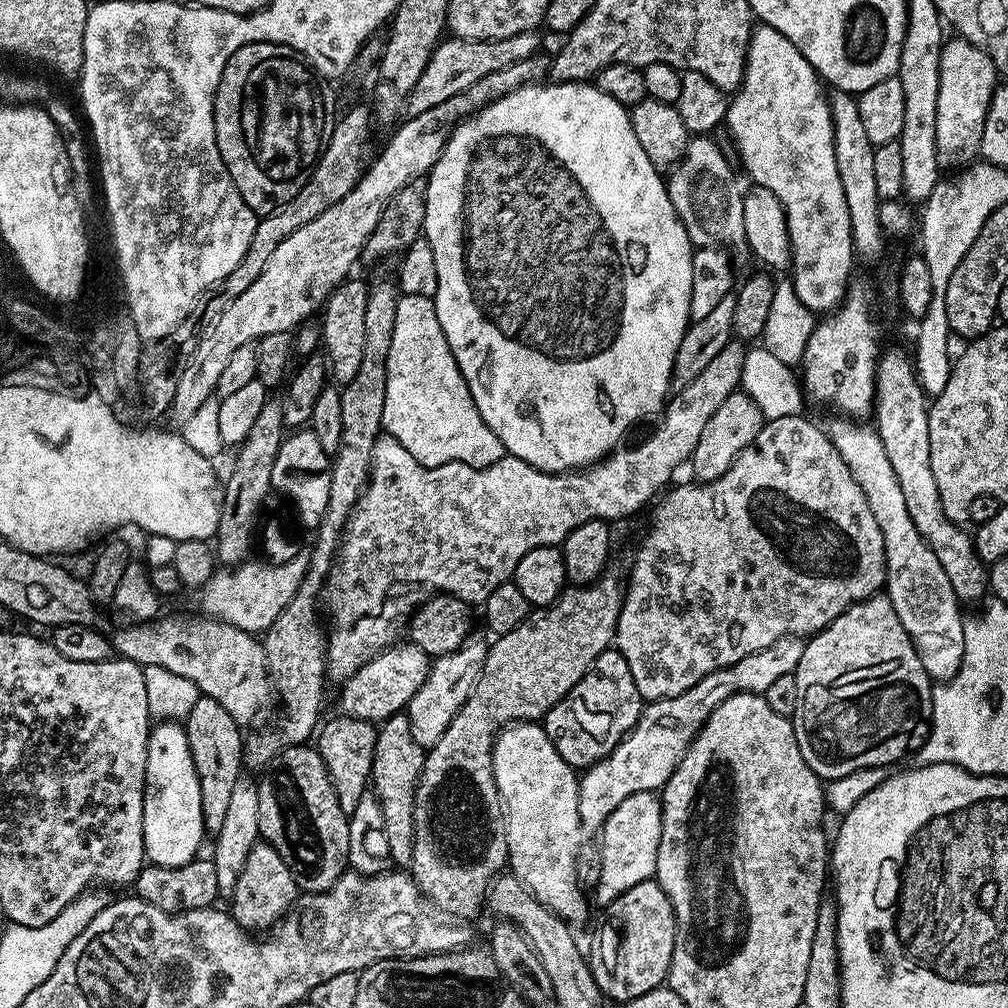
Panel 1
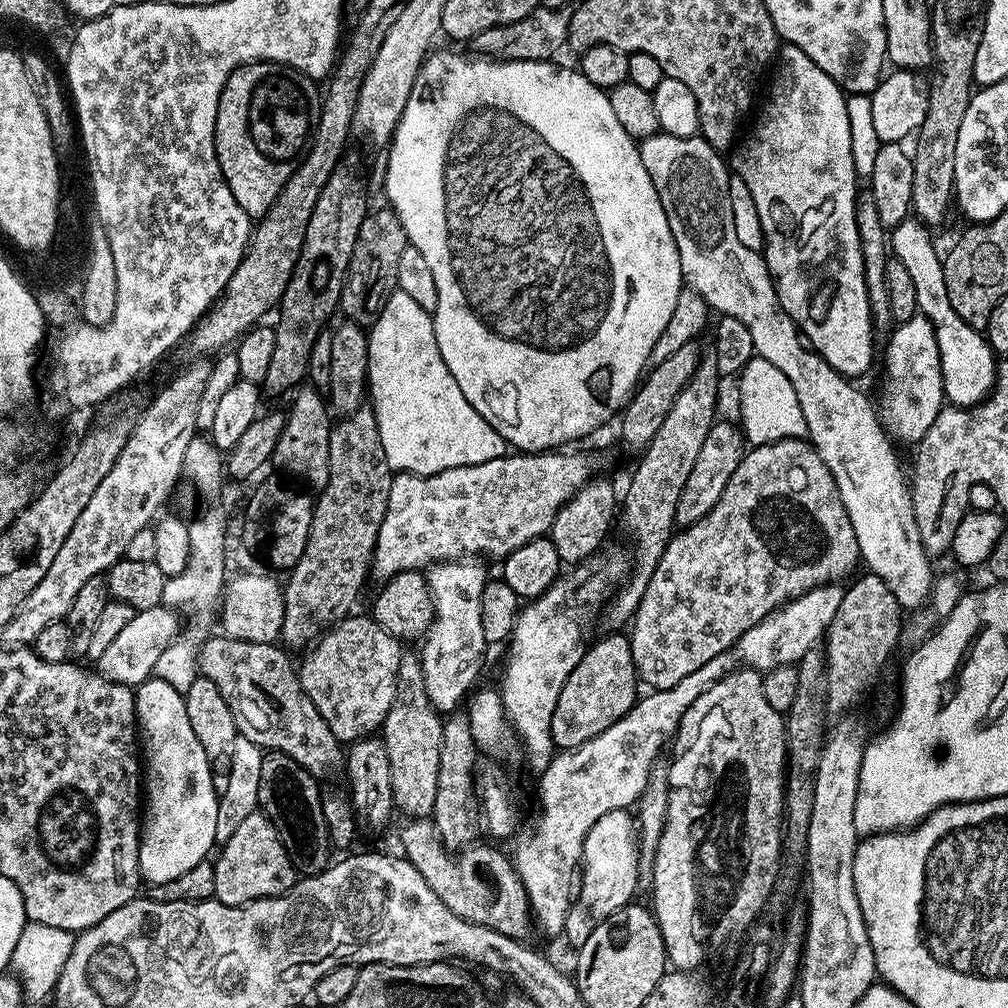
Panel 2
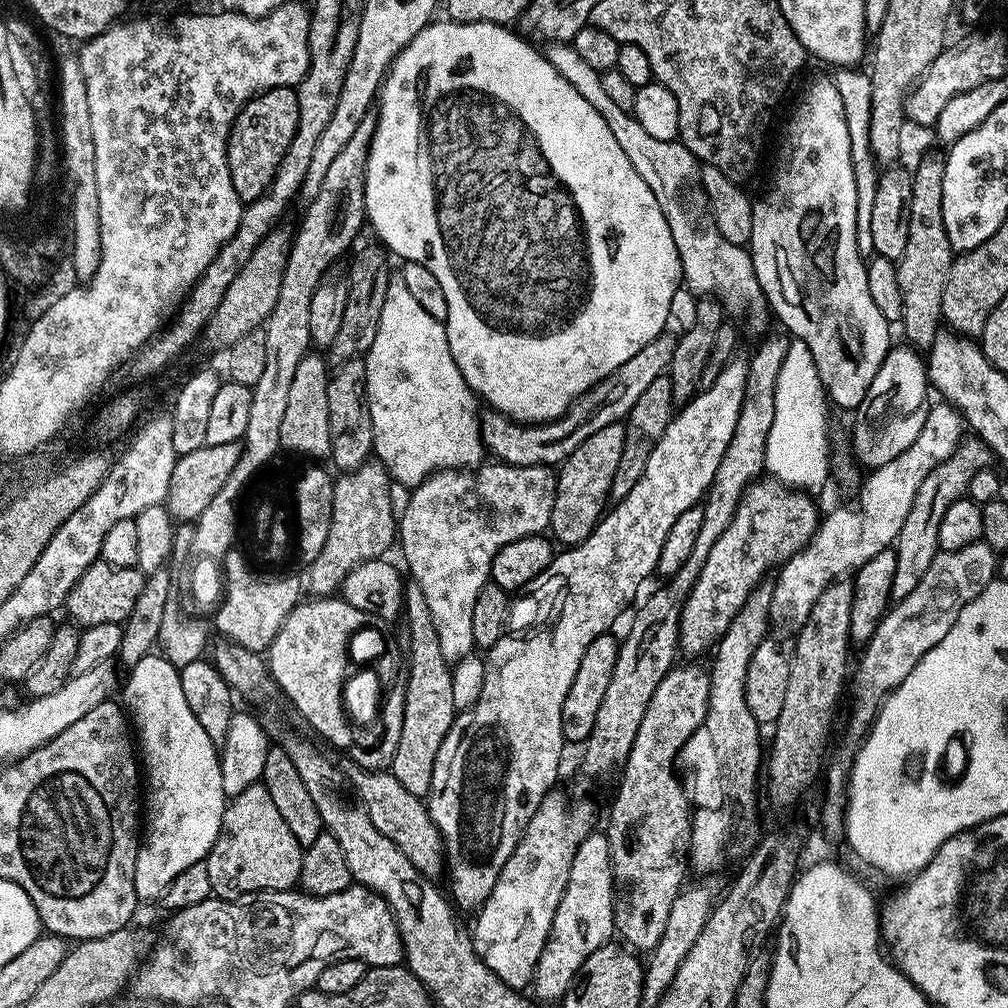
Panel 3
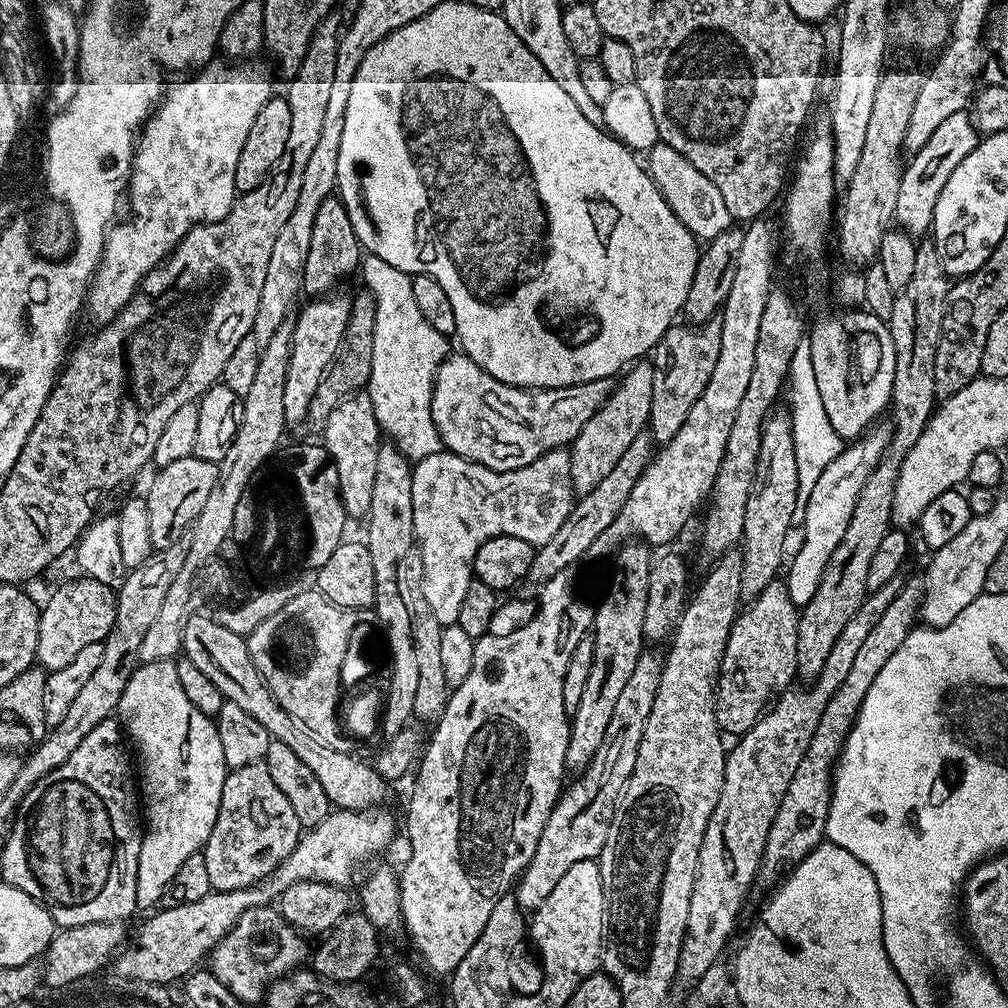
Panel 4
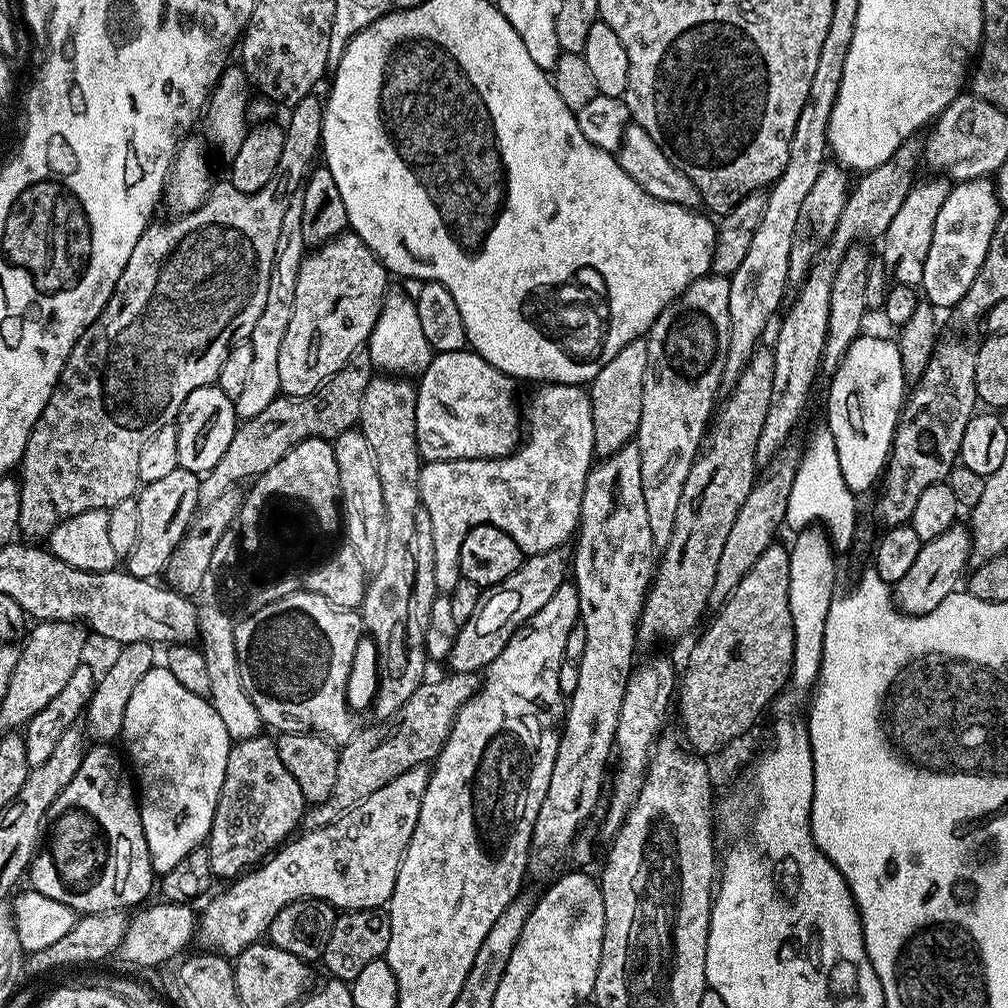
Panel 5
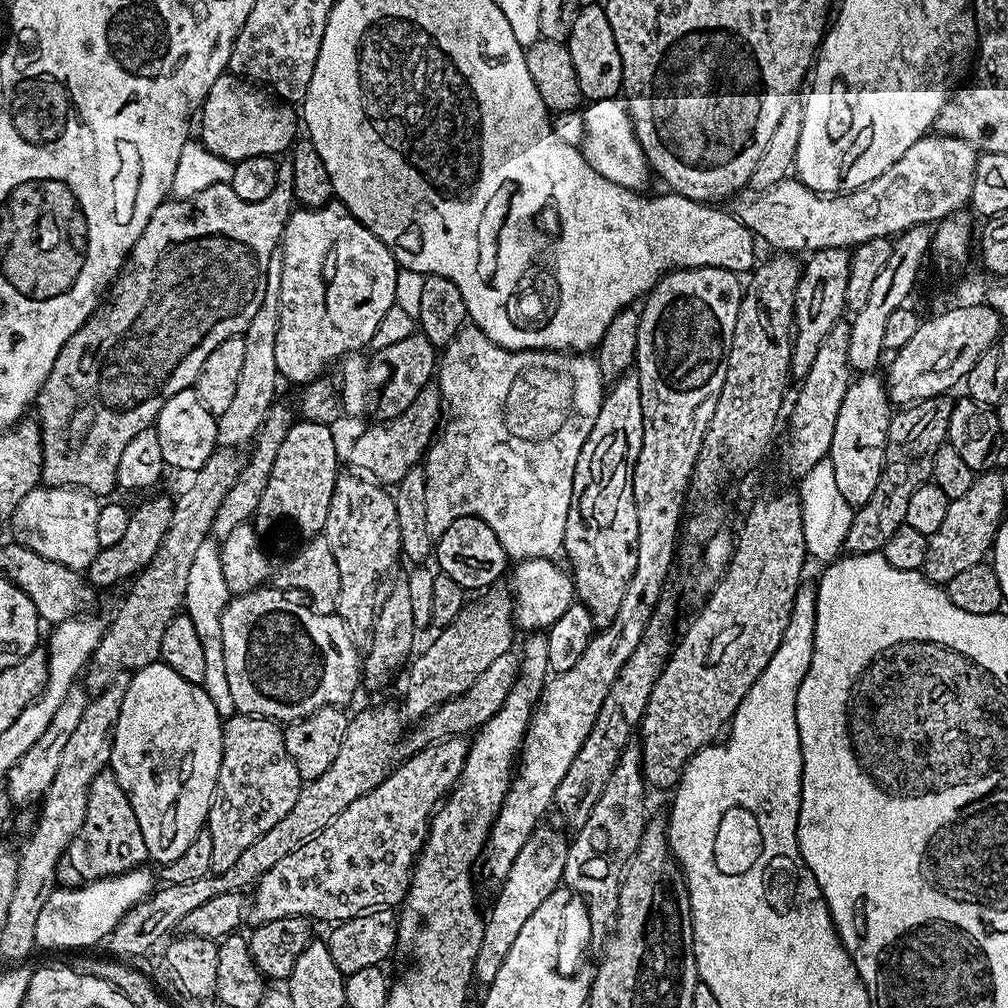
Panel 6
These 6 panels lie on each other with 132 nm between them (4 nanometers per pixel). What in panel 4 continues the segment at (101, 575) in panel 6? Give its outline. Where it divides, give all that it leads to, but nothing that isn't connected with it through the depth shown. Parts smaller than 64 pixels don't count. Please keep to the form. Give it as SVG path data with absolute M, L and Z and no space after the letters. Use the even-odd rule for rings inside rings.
M194 454L186 458L178 458L178 462L170 462L170 466L159 469L146 491L148 513L150 514L150 542L153 549L159 550L174 546L191 529L198 518L198 510L206 498L210 498L210 490L218 482L220 473L217 461L203 460Z

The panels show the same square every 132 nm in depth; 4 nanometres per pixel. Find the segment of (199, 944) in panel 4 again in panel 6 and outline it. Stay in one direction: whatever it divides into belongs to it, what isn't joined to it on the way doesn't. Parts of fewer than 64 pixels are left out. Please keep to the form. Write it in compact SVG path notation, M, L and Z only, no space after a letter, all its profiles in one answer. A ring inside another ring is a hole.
M459 736L437 740L427 748L413 752L381 784L374 786L370 794L350 802L350 806L338 814L333 824L310 838L310 842L298 846L294 854L286 854L282 862L277 862L255 884L251 893L253 896L250 896L251 919L253 916L256 924L265 924L287 916L307 916L313 921L339 922L377 908L399 905L408 894L412 869L418 853L424 847L424 841L428 839L428 825L438 802L443 801L456 787L462 774L468 757L468 745L469 741Z

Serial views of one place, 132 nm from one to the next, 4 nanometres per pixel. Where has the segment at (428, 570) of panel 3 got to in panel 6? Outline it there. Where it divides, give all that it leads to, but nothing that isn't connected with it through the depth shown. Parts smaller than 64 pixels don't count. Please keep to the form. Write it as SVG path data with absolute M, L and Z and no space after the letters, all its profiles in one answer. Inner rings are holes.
M465 326L454 334L449 344L443 345L438 356L438 387L443 403L452 411L453 420L443 425L442 431L433 439L422 460L426 474L426 530L434 538L438 538L454 522L463 516L482 518L498 534L498 538L506 542L508 555L513 561L533 560L534 558L552 558L564 546L566 534L566 518L570 514L570 502L574 490L574 470L578 466L578 458L582 454L582 446L586 438L590 438L590 430L594 430L594 422L598 418L600 403L606 391L605 377L600 375L600 361L595 355L579 352L547 352L538 350L518 350L512 352L508 348L498 346L482 329Z

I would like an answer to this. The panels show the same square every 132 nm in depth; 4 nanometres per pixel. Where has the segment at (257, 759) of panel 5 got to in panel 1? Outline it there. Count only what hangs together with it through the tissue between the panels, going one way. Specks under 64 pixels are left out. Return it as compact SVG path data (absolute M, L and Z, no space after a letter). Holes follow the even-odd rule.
M258 842L252 847L250 854L246 854L246 862L238 874L238 882L234 882L234 890L230 893L230 915L245 930L268 930L288 915L297 895L298 889L294 878L286 862L282 862L278 850L274 850L269 844Z

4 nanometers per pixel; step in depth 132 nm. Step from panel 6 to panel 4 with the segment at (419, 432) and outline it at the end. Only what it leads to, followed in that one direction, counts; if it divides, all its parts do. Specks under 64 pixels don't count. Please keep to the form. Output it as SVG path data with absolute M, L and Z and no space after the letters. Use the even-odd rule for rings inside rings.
M452 352L436 371L431 417L447 451L495 472L508 473L546 453L569 447L614 388L611 377L570 387L518 388L486 374L463 352Z

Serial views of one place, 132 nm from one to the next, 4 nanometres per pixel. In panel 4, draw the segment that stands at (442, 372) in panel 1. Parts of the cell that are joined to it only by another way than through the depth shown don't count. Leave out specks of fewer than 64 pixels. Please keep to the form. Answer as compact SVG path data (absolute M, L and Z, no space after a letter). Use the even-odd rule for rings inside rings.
M371 254L363 257L358 272L364 275L363 287L374 294L376 303L374 366L370 366L366 391L370 402L374 402L381 433L409 462L415 462L442 448L440 434L431 417L431 396L436 371L449 356L450 340L422 318L409 273Z

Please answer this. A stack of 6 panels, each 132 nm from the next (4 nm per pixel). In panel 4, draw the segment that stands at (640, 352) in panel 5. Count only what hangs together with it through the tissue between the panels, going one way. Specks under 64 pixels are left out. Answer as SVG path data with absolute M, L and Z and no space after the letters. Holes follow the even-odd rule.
M636 362L615 381L615 388L606 398L603 406L582 427L575 441L570 445L570 482L573 493L583 494L594 490L640 432L648 428L650 402L654 398L654 370L648 362Z

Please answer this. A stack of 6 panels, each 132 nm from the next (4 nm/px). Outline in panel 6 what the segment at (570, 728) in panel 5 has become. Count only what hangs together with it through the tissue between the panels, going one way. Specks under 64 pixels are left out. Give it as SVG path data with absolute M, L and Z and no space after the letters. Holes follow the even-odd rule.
M629 370L624 375L615 377L613 384L616 385L613 388L611 385L604 393L594 430L590 430L590 438L586 438L582 454L578 458L578 466L574 470L574 490L570 514L566 518L563 546L563 551L568 552L567 563L576 586L575 599L590 610L593 625L597 629L607 628L608 623L618 614L618 606L622 606L626 586L630 586L630 578L634 578L634 566L638 566L638 506L634 506L632 468L636 464L636 455L644 445L640 379L635 371ZM541 826L535 828L522 850L514 858L512 864L507 865L504 876L504 885L496 896L496 905L486 912L484 922L484 937L482 946L478 946L476 955L475 979L487 986L498 978L498 970L502 970L502 962L506 962L506 954L510 954L514 942L518 939L518 933L522 926L529 920L530 914L554 894L556 888L561 887L564 871L566 870L566 854L568 853L569 837L559 827L547 828Z

